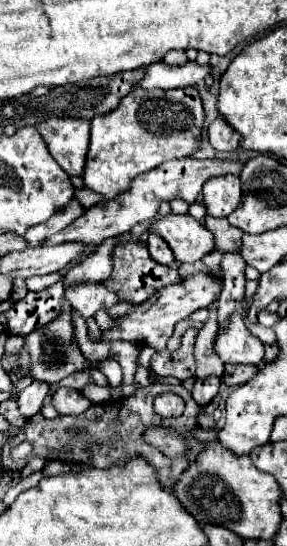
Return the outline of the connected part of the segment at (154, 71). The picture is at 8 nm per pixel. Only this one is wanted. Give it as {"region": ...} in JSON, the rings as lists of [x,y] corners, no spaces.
{"region":[[[155,62],[155,66],[145,66],[147,74],[141,88],[185,88],[195,86],[199,80],[203,80],[207,74],[211,74],[215,66],[213,64],[199,64],[199,62],[187,62],[183,66],[169,66],[165,62]]]}

